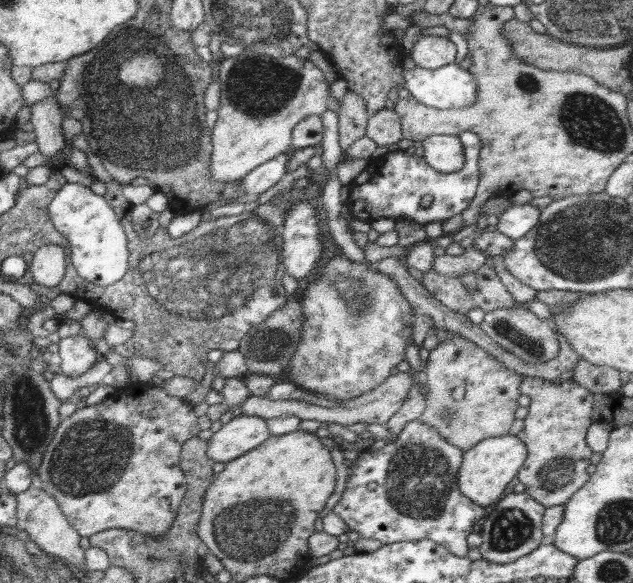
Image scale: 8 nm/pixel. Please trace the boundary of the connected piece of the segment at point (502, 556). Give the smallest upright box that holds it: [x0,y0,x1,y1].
[479,492,545,565]

